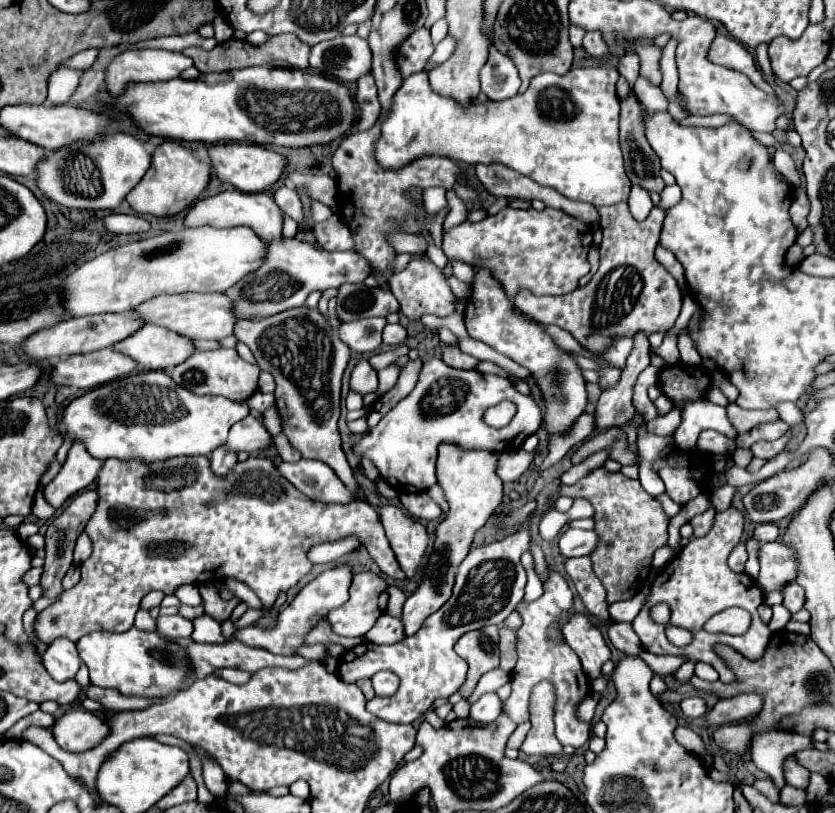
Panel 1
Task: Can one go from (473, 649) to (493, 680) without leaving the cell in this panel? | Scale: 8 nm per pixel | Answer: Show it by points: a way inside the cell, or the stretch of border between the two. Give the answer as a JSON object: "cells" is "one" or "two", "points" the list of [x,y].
{"cells":"two","points":[[467,699],[474,692],[475,687],[481,676],[499,666]]}

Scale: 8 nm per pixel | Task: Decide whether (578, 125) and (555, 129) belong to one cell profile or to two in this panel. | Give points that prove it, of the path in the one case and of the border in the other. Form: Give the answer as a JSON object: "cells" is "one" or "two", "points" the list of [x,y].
{"cells":"one","points":[[566,127]]}

